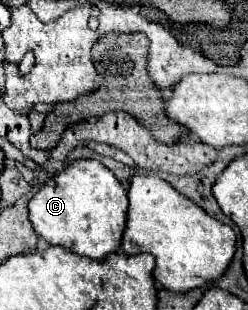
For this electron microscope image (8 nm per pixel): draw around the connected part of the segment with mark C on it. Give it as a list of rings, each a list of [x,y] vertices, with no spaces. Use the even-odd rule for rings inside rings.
[[[78,159],[44,183],[40,191],[30,199],[28,209],[34,231],[50,245],[62,245],[64,249],[90,259],[104,259],[108,253],[118,251],[118,241],[122,239],[122,225],[126,223],[126,189],[100,161]]]

